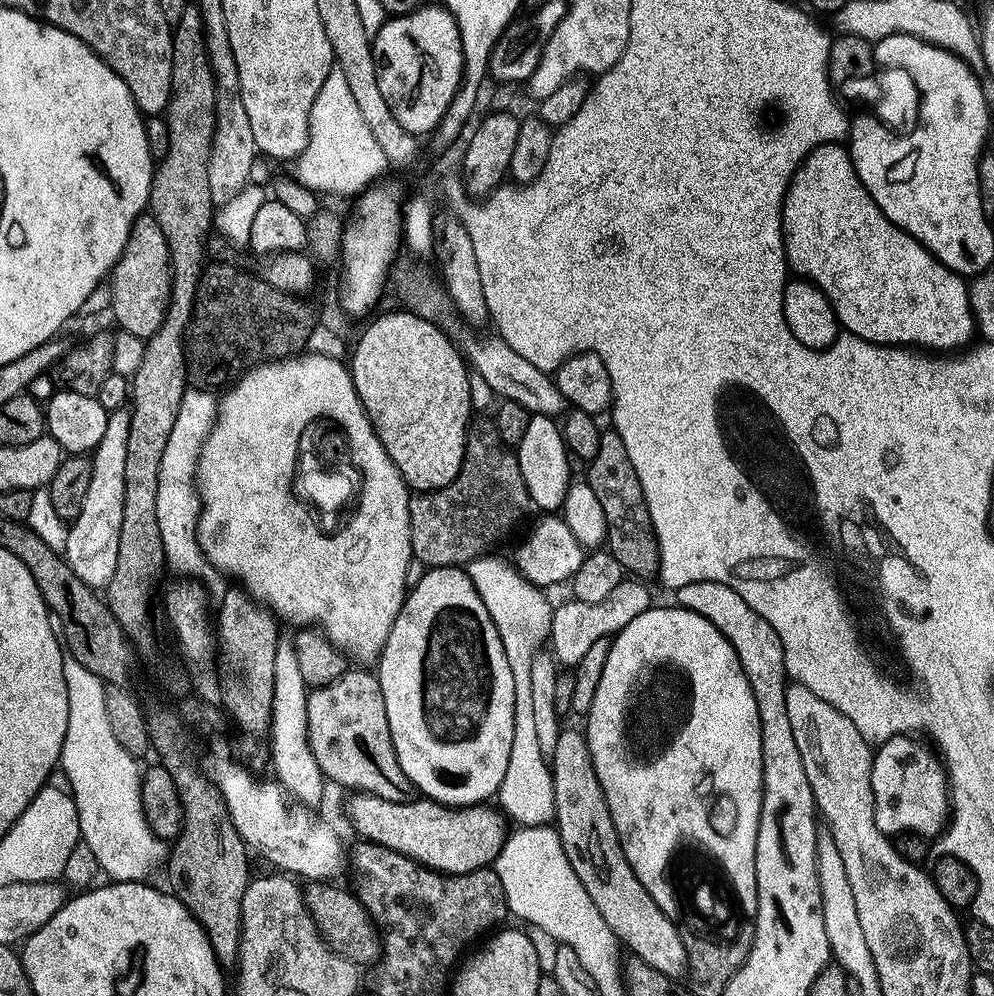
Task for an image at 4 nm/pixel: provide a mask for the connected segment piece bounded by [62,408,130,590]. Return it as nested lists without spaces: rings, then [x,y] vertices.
[[[121,408],[108,415],[106,431],[102,433],[102,442],[98,442],[96,451],[91,453],[92,473],[90,486],[86,490],[86,502],[82,502],[82,514],[71,521],[62,556],[67,560],[70,569],[86,584],[95,590],[107,589],[110,578],[118,566],[118,542],[122,530],[122,498],[126,494],[126,438],[130,438],[130,410]]]

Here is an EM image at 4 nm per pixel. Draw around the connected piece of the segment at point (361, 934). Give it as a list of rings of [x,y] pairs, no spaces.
[[[308,882],[303,885],[302,895],[304,907],[316,925],[325,944],[352,960],[358,966],[375,965],[382,955],[382,936],[375,924],[373,924],[368,911],[360,904],[360,900],[348,889],[339,888],[336,882]]]

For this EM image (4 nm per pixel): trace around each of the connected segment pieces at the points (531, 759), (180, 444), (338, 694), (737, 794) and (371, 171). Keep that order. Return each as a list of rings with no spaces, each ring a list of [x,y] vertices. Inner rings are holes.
[[[489,554],[471,560],[466,566],[466,571],[474,582],[474,590],[478,590],[478,598],[482,598],[486,610],[490,610],[490,618],[494,618],[494,626],[498,626],[498,634],[502,638],[502,646],[506,650],[506,662],[510,662],[510,674],[514,674],[514,743],[510,746],[510,762],[506,765],[506,778],[502,778],[502,786],[498,793],[498,801],[500,800],[498,808],[513,825],[528,828],[551,825],[556,814],[552,770],[541,747],[538,746],[538,733],[534,727],[530,680],[531,662],[536,653],[545,647],[546,641],[552,635],[554,604],[553,601],[550,602],[544,597],[547,596],[545,589],[528,581],[520,569],[509,561],[508,564],[504,560],[499,560],[496,554]]]
[[[189,387],[182,394],[182,406],[178,406],[178,418],[170,430],[169,441],[162,452],[158,468],[159,530],[162,535],[165,565],[178,576],[198,576],[208,563],[200,544],[196,541],[195,527],[200,515],[200,497],[194,479],[201,447],[212,430],[218,411],[218,400],[211,391]],[[179,506],[179,508],[175,508]]]
[[[349,670],[343,676],[337,678],[334,682],[330,682],[321,688],[313,688],[308,694],[308,742],[310,750],[314,754],[314,758],[318,762],[320,772],[329,781],[332,780],[342,787],[348,788],[352,792],[369,792],[378,798],[386,798],[386,802],[410,802],[417,799],[418,793],[414,782],[410,782],[410,778],[406,778],[406,774],[402,770],[402,766],[398,762],[398,754],[394,750],[394,742],[390,738],[390,722],[386,722],[386,698],[382,698],[382,686],[380,685],[380,677],[372,670]]]
[[[671,607],[648,608],[638,614],[634,622],[630,622],[611,637],[612,646],[607,655],[606,666],[602,669],[602,678],[598,681],[593,705],[586,715],[590,756],[594,758],[595,773],[598,774],[602,794],[611,801],[608,806],[610,818],[620,835],[626,862],[630,862],[638,882],[646,886],[646,894],[650,894],[650,898],[658,902],[658,910],[662,910],[662,914],[671,917],[676,914],[672,891],[668,884],[664,884],[664,860],[668,860],[668,852],[676,848],[679,840],[696,840],[718,857],[732,874],[744,905],[749,910],[756,910],[756,839],[764,793],[758,706],[754,702],[750,682],[746,682],[746,674],[738,662],[734,646],[730,646],[718,626],[688,608]],[[665,659],[692,673],[696,698],[687,719],[686,743],[672,744],[672,748],[668,748],[668,752],[664,752],[660,760],[652,760],[652,764],[636,764],[636,760],[628,756],[623,735],[626,710],[634,703],[634,681],[638,674],[647,673],[653,664],[664,663]]]
[[[334,70],[322,82],[318,98],[308,123],[308,145],[302,157],[304,176],[302,183],[318,194],[338,192],[342,196],[355,197],[366,188],[381,179],[384,168],[389,167],[387,158],[382,154],[382,146],[374,142],[370,126],[362,119],[358,111],[358,102],[350,94],[350,85],[346,83],[346,74]]]

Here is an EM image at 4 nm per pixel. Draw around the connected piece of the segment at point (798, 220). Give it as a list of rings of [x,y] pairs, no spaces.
[[[843,143],[823,144],[809,152],[808,157],[798,166],[798,170],[788,184],[780,217],[782,218],[782,231],[784,231],[784,257],[788,260],[789,269],[797,277],[818,286],[818,290],[822,290],[822,294],[826,294],[836,315],[836,320],[847,335],[857,336],[871,344],[915,346],[917,349],[931,350],[936,354],[952,354],[957,350],[967,349],[973,343],[972,336],[974,337],[976,332],[976,319],[972,317],[965,277],[949,270],[937,256],[931,256],[915,238],[903,232],[898,226],[894,226],[894,222],[890,222],[890,218],[886,218],[886,214],[882,214],[882,210],[874,202],[874,198],[870,198],[866,186],[862,186],[862,182],[858,178],[858,170],[854,170],[852,156]]]

